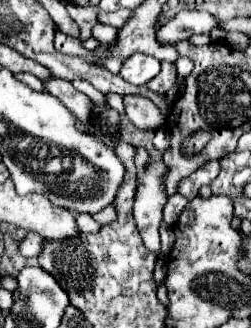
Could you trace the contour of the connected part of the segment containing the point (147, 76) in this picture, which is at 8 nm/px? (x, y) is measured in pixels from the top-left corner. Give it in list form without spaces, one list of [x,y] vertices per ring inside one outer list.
[[[134,53],[122,63],[120,77],[132,85],[146,85],[150,79],[154,79],[160,71],[160,61],[144,55],[144,53]]]

